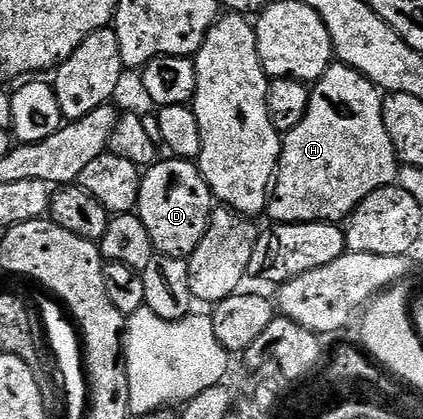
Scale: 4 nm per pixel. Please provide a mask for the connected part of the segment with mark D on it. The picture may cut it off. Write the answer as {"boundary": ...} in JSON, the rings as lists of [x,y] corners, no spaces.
{"boundary":[[[161,159],[143,173],[136,208],[150,234],[152,247],[159,255],[187,258],[194,254],[198,242],[202,242],[206,234],[214,211],[214,197],[193,161],[167,159]]]}

